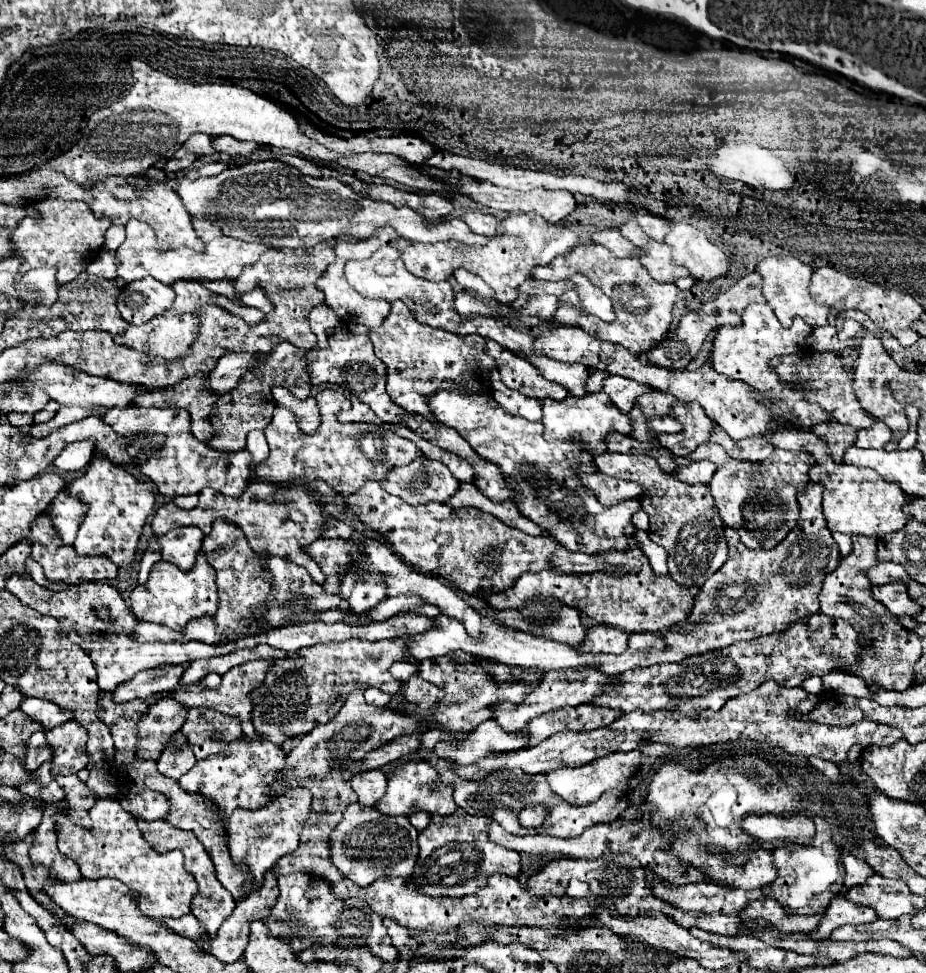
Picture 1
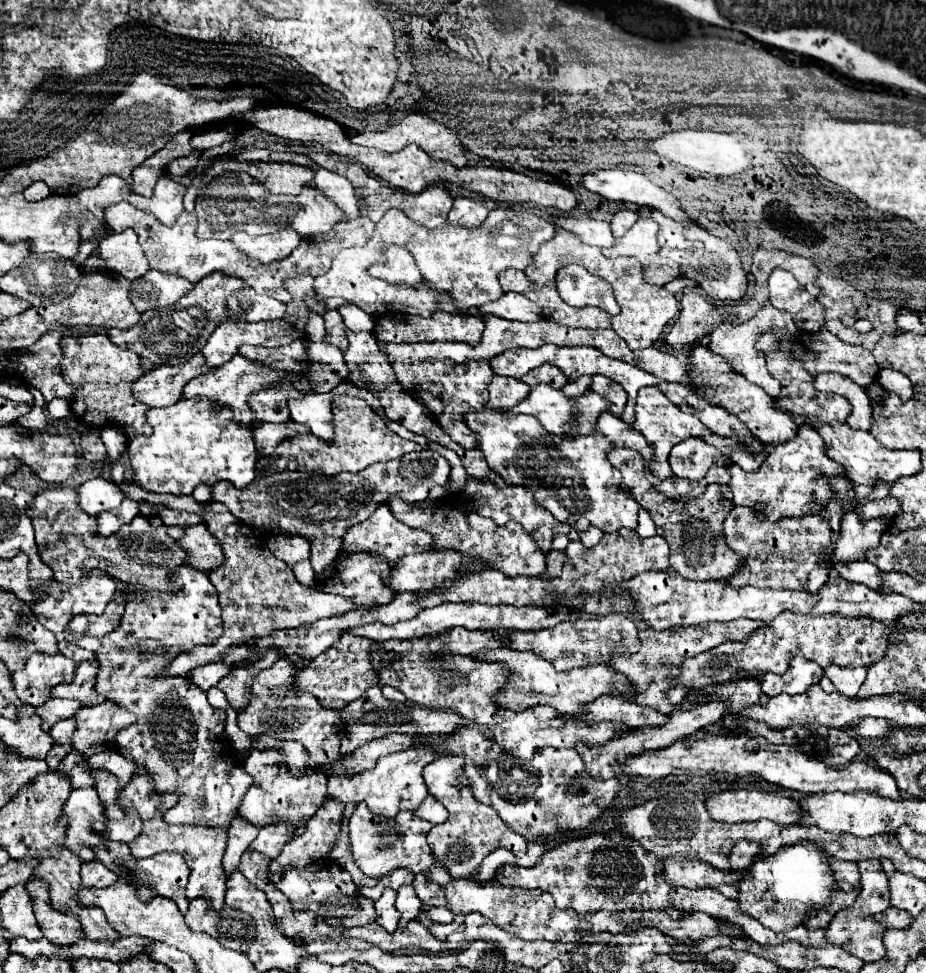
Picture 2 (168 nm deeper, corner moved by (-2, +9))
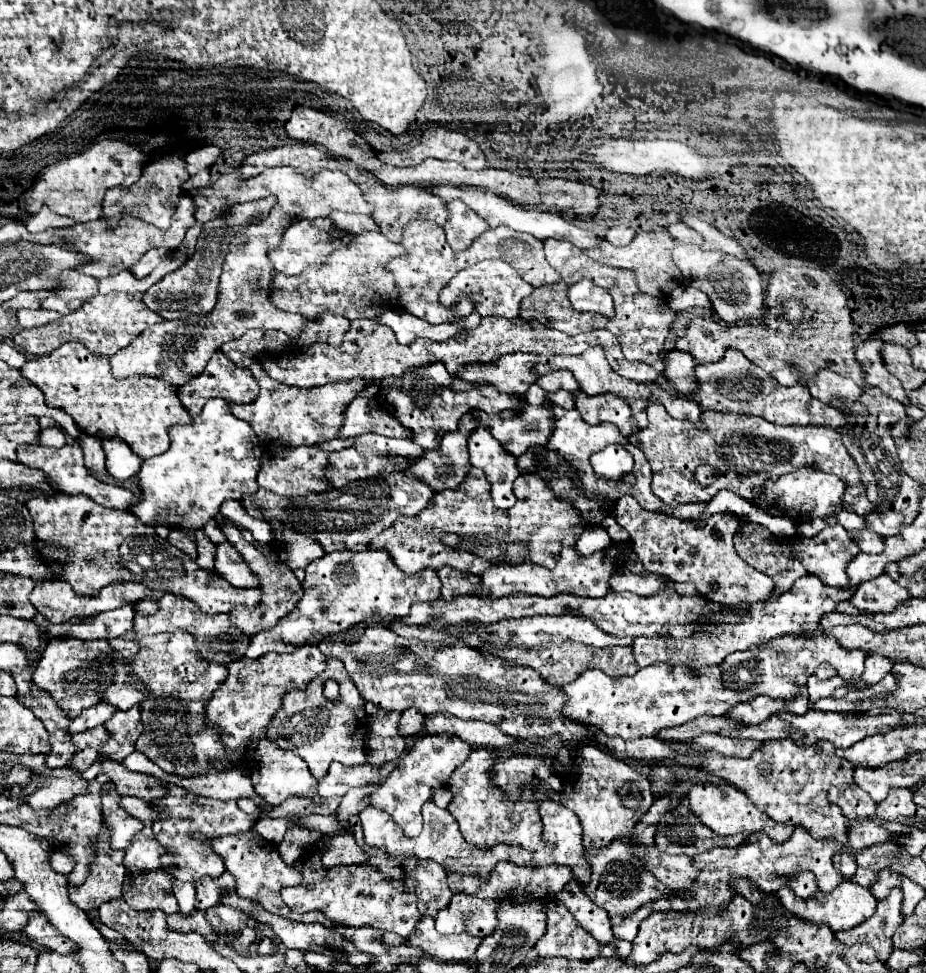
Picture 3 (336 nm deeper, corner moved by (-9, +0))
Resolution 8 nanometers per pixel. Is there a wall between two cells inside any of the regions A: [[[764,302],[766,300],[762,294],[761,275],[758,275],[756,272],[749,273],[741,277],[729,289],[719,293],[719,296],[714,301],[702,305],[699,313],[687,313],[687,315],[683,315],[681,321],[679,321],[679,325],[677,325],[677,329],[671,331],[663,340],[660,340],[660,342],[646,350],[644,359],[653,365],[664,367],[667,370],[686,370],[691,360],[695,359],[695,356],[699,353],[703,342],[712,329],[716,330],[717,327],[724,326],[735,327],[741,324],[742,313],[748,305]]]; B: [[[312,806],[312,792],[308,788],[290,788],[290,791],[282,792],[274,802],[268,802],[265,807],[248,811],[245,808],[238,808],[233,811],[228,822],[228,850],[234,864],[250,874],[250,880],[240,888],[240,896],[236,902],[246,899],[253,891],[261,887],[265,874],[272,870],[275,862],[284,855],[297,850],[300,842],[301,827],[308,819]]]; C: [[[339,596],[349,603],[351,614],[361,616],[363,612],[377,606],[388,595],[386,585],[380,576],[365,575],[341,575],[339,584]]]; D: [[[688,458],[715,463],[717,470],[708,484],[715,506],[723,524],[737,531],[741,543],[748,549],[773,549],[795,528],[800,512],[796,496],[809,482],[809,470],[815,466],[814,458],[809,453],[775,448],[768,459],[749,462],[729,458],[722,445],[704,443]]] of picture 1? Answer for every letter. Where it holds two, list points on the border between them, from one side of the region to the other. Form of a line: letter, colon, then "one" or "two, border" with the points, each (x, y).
A: one
B: one
C: one
D: one

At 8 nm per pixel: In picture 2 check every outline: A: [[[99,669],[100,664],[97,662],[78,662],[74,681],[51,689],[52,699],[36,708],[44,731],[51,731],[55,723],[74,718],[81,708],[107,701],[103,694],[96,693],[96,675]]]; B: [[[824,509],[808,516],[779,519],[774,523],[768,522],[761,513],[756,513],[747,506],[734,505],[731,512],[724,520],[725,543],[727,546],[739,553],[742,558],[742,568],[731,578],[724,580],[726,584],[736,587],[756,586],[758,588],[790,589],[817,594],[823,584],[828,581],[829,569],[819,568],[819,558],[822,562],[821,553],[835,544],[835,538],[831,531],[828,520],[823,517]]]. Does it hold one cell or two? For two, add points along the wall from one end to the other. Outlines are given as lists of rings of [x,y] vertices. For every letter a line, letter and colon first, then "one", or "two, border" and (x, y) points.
A: two, border (52, 697), (74, 698), (83, 707)
B: one

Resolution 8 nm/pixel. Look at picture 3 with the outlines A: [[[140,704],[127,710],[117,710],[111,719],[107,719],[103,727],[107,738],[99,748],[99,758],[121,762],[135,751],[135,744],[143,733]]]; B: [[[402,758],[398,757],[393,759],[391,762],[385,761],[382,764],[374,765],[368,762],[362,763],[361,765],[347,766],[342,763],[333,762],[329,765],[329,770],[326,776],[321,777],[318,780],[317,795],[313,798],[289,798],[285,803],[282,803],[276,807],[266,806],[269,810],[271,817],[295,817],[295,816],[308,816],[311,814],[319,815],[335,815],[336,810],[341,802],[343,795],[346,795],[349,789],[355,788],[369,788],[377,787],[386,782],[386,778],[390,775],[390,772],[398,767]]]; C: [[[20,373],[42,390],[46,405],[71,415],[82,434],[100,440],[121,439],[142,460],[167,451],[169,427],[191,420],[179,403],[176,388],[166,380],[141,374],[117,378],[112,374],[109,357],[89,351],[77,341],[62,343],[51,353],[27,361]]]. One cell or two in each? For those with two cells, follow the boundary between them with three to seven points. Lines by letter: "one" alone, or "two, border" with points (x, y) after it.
A: one
B: one
C: one

